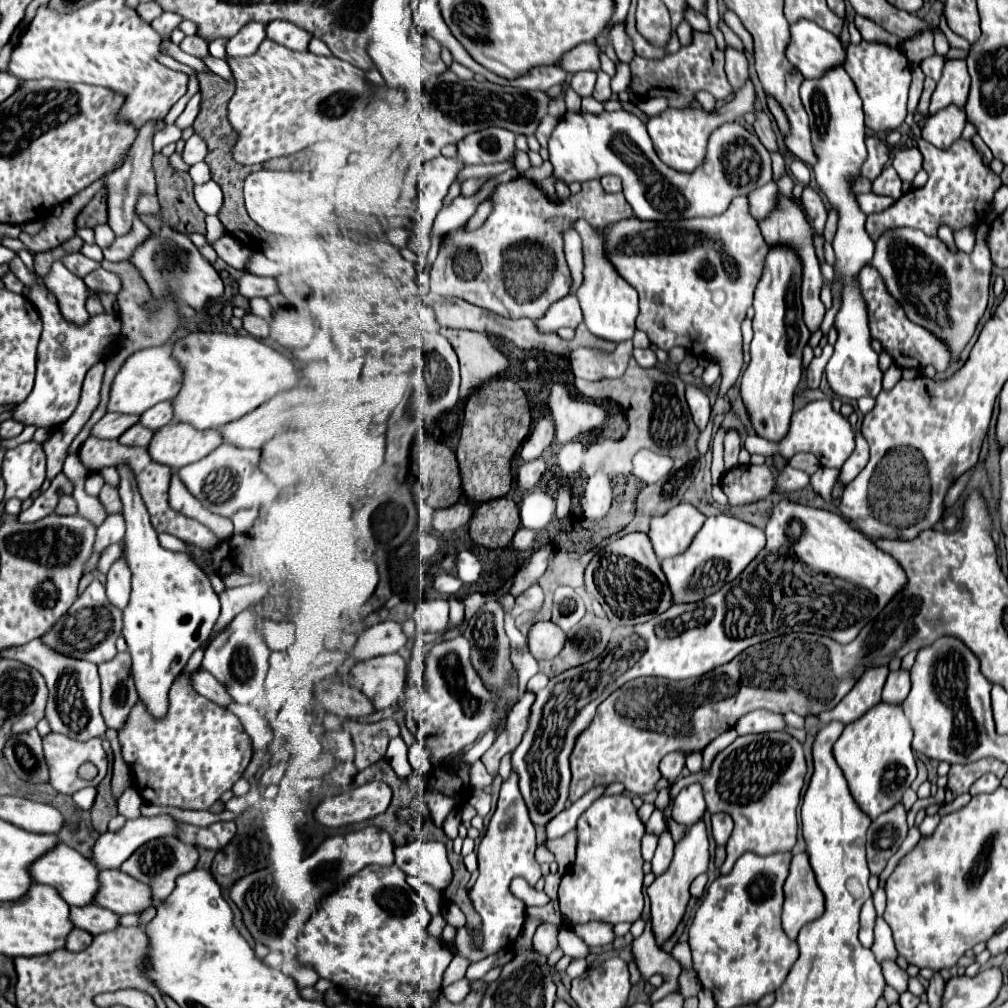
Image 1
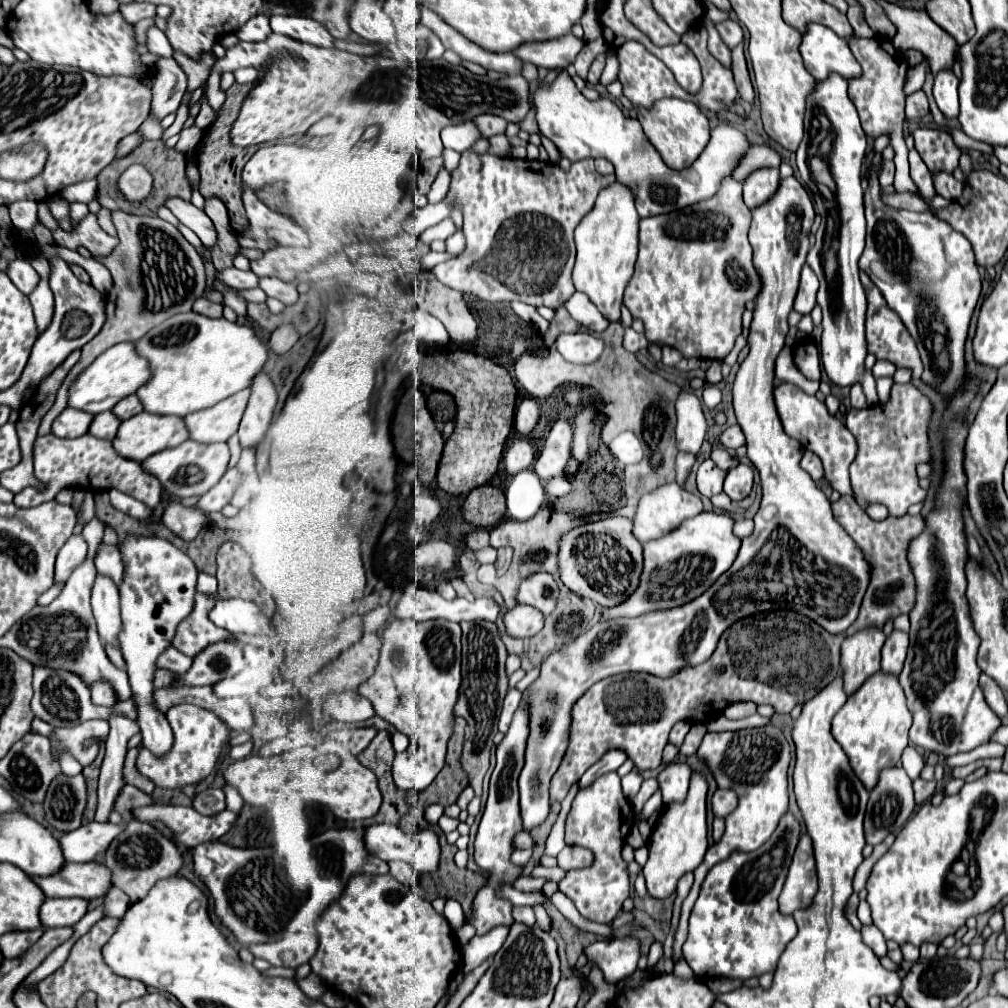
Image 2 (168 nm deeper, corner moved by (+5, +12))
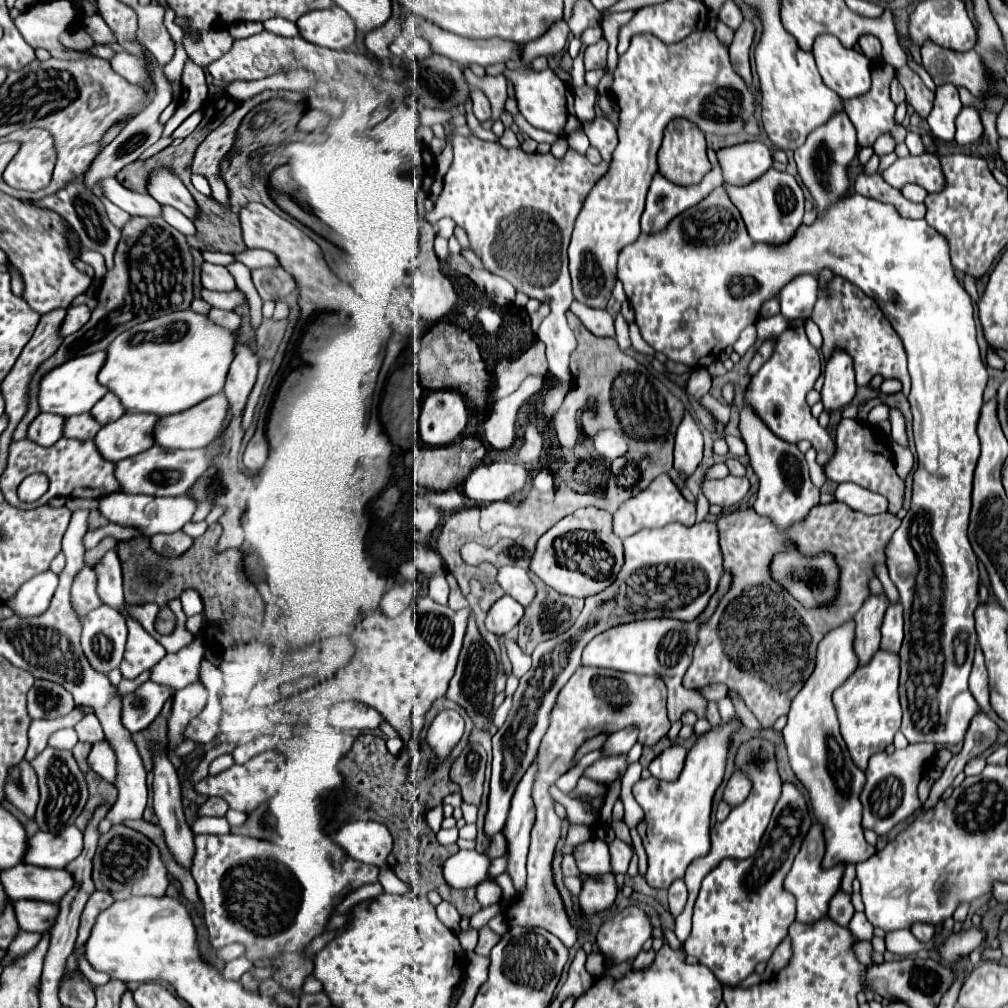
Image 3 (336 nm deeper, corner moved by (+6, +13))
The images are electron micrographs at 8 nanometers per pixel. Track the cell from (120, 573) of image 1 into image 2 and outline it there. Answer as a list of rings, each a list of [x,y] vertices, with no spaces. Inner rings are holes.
[[[97,574],[91,594],[91,606],[97,620],[97,630],[103,642],[119,644],[117,634],[121,630],[121,616],[119,616],[119,588],[113,578],[105,574]]]

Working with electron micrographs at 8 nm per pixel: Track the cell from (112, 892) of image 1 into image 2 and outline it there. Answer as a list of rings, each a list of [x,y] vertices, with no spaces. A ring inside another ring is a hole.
[[[65,864],[55,876],[33,878],[49,898],[105,898],[111,886],[111,872],[105,864]]]

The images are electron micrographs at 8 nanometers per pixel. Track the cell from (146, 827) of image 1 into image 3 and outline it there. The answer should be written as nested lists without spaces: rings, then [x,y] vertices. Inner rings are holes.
[[[74,825],[60,831],[58,835],[38,831],[28,839],[22,863],[48,869],[62,869],[72,859],[76,859],[80,851],[82,851],[82,831],[78,831],[78,827]]]

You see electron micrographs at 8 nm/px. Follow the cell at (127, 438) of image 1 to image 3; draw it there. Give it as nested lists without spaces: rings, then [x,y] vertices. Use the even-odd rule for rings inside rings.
[[[84,413],[82,417],[68,417],[64,421],[64,437],[70,439],[94,439],[94,435],[100,431],[100,423]]]

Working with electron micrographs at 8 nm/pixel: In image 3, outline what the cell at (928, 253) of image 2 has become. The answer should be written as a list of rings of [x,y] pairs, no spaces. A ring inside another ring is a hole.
[[[718,187],[696,207],[672,219],[666,231],[640,235],[632,245],[626,245],[618,257],[618,279],[634,307],[642,339],[670,361],[680,361],[688,367],[710,367],[720,353],[738,339],[742,329],[756,323],[764,301],[776,297],[794,277],[802,273],[816,275],[822,269],[830,269],[834,275],[844,277],[870,295],[900,335],[908,355],[908,371],[912,377],[908,401],[912,409],[918,463],[912,475],[910,509],[886,545],[890,579],[894,581],[904,607],[904,643],[900,649],[900,731],[908,743],[932,741],[942,745],[946,743],[944,725],[948,707],[958,693],[969,691],[968,679],[974,645],[977,645],[974,609],[978,605],[978,559],[970,547],[966,529],[970,517],[972,475],[980,457],[976,423],[982,409],[982,391],[988,381],[986,365],[980,359],[976,341],[974,307],[962,283],[954,277],[946,239],[928,227],[924,219],[904,219],[892,205],[862,195],[848,195],[832,207],[826,207],[822,217],[816,217],[812,225],[800,225],[798,233],[794,233],[786,245],[774,247],[754,243],[724,187]]]

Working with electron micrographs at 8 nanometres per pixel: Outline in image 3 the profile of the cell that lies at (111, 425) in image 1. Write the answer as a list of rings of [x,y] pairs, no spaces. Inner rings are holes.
[[[40,413],[28,427],[28,439],[42,445],[50,447],[62,437],[64,429],[64,417],[58,417],[54,413]]]

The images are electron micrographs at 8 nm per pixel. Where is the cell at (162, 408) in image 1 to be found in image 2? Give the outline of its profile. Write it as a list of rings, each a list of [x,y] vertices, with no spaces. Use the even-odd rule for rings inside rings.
[[[135,394],[123,398],[123,400],[113,408],[113,414],[115,414],[117,418],[121,418],[121,420],[127,420],[127,418],[139,414],[139,412],[143,412],[143,404],[139,402],[139,398],[135,398]]]

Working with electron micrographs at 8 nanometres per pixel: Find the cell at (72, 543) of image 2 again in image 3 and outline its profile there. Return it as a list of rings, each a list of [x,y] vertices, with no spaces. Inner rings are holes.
[[[44,571],[26,581],[26,585],[22,585],[22,589],[18,589],[18,593],[14,593],[12,601],[8,601],[6,605],[14,611],[14,615],[20,617],[42,615],[50,605],[56,585],[58,585],[58,575],[54,575],[52,571]]]

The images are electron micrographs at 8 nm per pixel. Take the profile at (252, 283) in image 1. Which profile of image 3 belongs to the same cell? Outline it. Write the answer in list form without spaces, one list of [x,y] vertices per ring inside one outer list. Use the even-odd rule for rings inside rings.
[[[202,263],[200,267],[200,281],[204,289],[210,291],[234,291],[236,283],[224,265]]]

